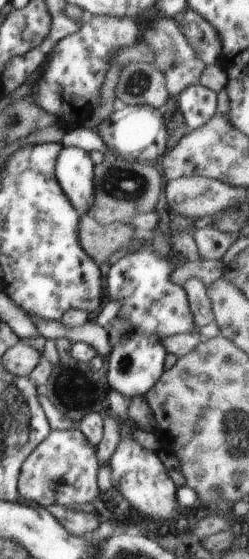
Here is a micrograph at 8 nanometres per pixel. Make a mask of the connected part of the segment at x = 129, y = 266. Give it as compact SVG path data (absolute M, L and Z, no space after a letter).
M139 233L135 242L128 247L124 258L122 253L120 260L110 268L104 270L106 272L104 278L106 282L106 292L109 292L110 301L114 299L120 300L122 303L121 310L118 316L127 320L131 324L131 336L116 346L113 346L110 357L108 358L109 370L107 372L107 380L112 389L117 390L126 398L134 398L134 396L144 396L157 382L160 380L164 372L164 358L166 358L166 349L162 346L161 340L167 336L179 335L180 333L190 333L194 330L199 330L194 322L192 311L189 307L189 300L186 291L179 285L173 284L170 281L171 272L176 268L168 262L168 256L162 260L158 258L151 249L151 244L148 248L142 248L142 243L148 239L150 234Z

